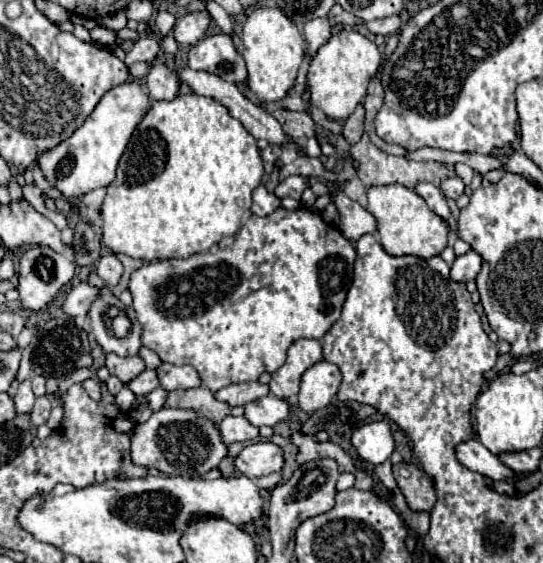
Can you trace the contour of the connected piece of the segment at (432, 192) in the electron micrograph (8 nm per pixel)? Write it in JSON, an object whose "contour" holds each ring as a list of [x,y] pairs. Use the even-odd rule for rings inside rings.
{"contour":[[[421,181],[421,183],[417,183],[417,185],[415,185],[415,189],[413,189],[413,191],[425,199],[427,207],[429,207],[433,213],[437,213],[439,217],[443,217],[445,221],[451,217],[451,211],[449,211],[449,207],[447,207],[447,203],[445,203],[443,193],[441,193],[433,183]]]}

